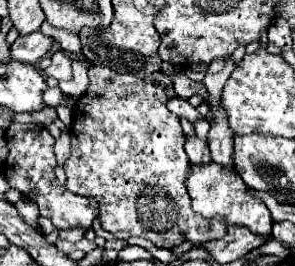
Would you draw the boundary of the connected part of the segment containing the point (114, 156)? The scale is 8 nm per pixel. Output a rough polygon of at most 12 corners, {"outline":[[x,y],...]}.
{"outline":[[88,70],[66,188],[116,238],[226,234],[190,208],[164,72]]}

